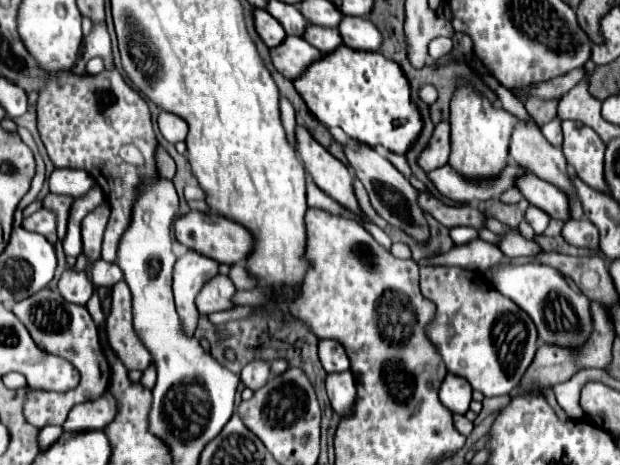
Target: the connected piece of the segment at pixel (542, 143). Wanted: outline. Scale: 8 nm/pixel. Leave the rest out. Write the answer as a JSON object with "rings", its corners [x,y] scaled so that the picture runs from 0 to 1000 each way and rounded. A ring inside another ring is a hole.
{"rings":[[[835,258],[829,280],[826,280],[826,297],[823,297],[823,340],[829,348],[835,348],[839,357],[848,357],[858,374],[865,374],[868,383],[874,387],[884,387],[890,396],[897,396],[900,404],[913,409],[913,417],[919,417],[919,430],[923,430],[923,447],[919,447],[919,460],[923,471],[935,471],[942,456],[935,443],[932,443],[932,426],[926,426],[926,413],[923,413],[923,400],[919,400],[919,378],[913,374],[913,340],[906,331],[903,318],[894,318],[871,284],[871,275],[855,262],[855,258]]]}

